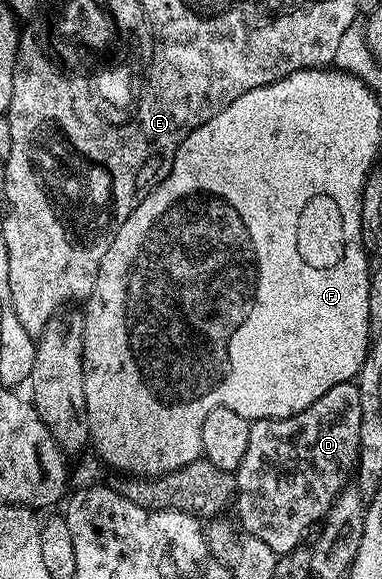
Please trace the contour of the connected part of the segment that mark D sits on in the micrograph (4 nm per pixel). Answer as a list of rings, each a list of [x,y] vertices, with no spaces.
[[[345,381],[344,383],[336,383],[336,387],[332,387],[324,395],[320,395],[320,399],[316,399],[316,403],[312,403],[312,407],[308,407],[304,411],[294,413],[291,417],[264,417],[259,416],[258,422],[255,420],[250,426],[250,434],[248,435],[248,451],[244,451],[244,459],[240,463],[240,467],[236,471],[238,479],[238,495],[236,498],[236,514],[242,520],[242,525],[246,528],[245,532],[249,536],[261,539],[262,542],[268,543],[268,547],[272,547],[272,551],[276,554],[290,553],[292,550],[299,548],[303,544],[302,541],[310,533],[310,528],[317,526],[319,522],[325,518],[330,508],[334,506],[338,496],[342,494],[342,490],[347,488],[349,479],[355,472],[358,463],[358,448],[360,447],[360,391],[354,381]]]

